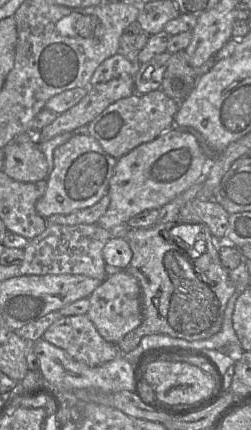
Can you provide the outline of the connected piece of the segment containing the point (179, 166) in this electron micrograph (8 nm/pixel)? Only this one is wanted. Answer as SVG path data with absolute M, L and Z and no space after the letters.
M174 127L169 128L154 140L135 147L130 152L117 159L108 190L110 204L97 224L112 232L113 237L116 230L124 227L132 217L146 210L160 209L194 185L201 174L204 174L206 167L207 158L194 135L189 132L179 131Z

